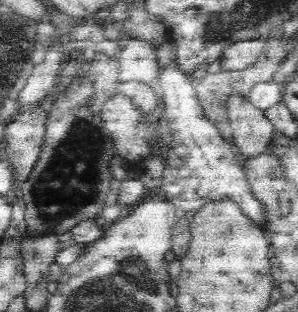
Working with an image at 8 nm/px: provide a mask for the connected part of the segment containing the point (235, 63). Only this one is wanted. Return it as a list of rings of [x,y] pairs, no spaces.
[[[262,40],[237,41],[224,49],[216,65],[228,71],[241,72],[256,63],[264,46],[265,41]]]

